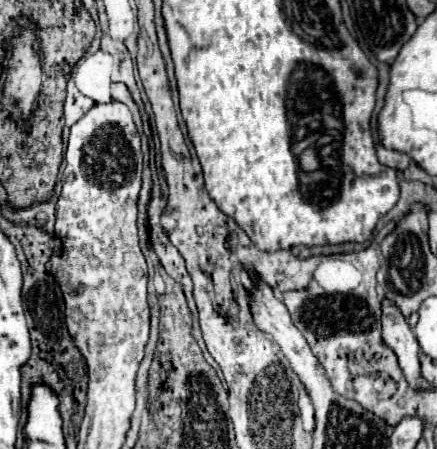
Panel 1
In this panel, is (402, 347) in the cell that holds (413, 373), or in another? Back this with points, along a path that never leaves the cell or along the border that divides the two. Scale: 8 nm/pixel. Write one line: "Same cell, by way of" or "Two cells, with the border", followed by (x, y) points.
Same cell, by way of (409, 359)

